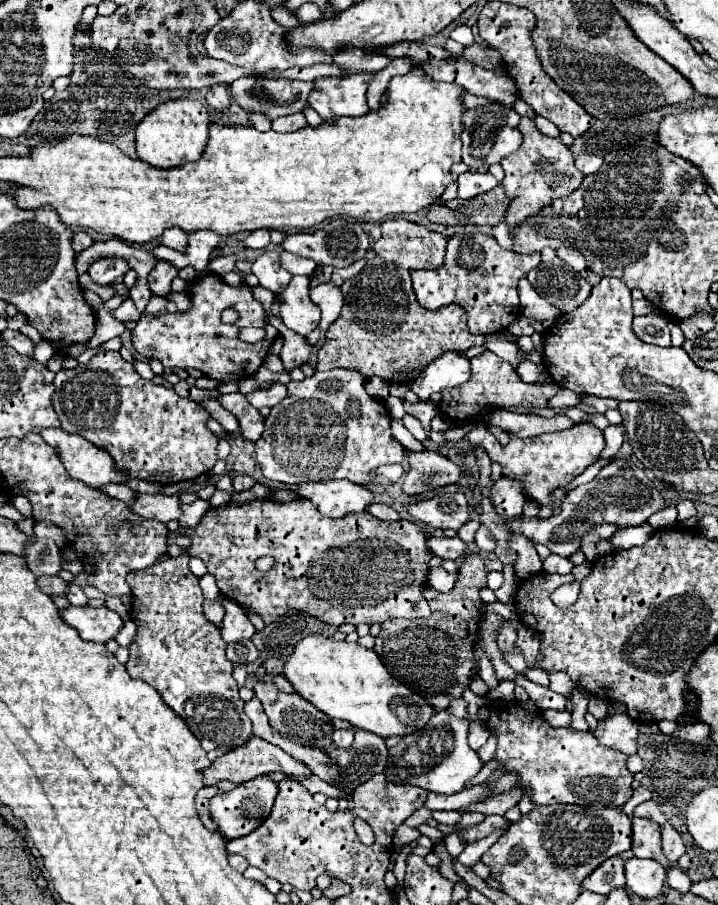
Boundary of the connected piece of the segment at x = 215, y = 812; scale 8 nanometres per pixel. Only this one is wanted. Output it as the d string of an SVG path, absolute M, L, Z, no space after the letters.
M257 776L257 778L253 778L253 780L245 782L245 784L239 784L233 792L215 796L211 800L211 818L219 824L223 836L227 840L247 836L249 832L253 832L255 828L259 828L265 822L265 818L269 816L269 812L273 808L277 792L279 792L277 782L273 782L267 776Z

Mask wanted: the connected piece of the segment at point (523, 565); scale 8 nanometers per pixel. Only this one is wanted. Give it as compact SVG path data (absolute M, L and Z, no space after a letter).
M509 532L507 542L509 542L509 548L517 552L517 560L513 564L517 578L521 578L521 574L531 576L531 574L538 574L542 571L542 562L535 552L535 546L527 538L523 538L523 534Z

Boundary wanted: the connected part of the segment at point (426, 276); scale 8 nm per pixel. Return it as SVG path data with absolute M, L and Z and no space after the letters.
M457 232L447 242L445 262L439 270L415 270L413 290L417 300L425 308L439 308L439 300L457 304L467 312L471 334L493 334L509 328L519 318L519 296L517 282L527 276L529 270L537 268L541 254L515 254L497 244L491 234L481 232Z

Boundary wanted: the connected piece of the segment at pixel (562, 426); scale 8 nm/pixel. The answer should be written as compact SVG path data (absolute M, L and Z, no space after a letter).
M495 410L491 424L515 432L521 438L529 438L529 436L539 436L539 434L547 434L547 432L557 432L557 430L567 430L573 424L573 420L569 420L567 416L555 416L555 418L541 418L541 416L533 416L533 414L513 414L507 410Z

